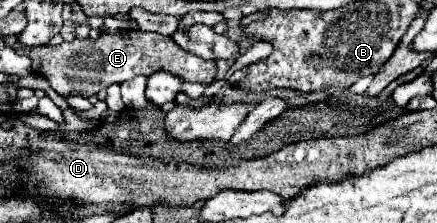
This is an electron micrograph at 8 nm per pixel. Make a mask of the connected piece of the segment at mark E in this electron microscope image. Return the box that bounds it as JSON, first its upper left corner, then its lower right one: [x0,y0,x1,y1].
[20,30,216,98]

